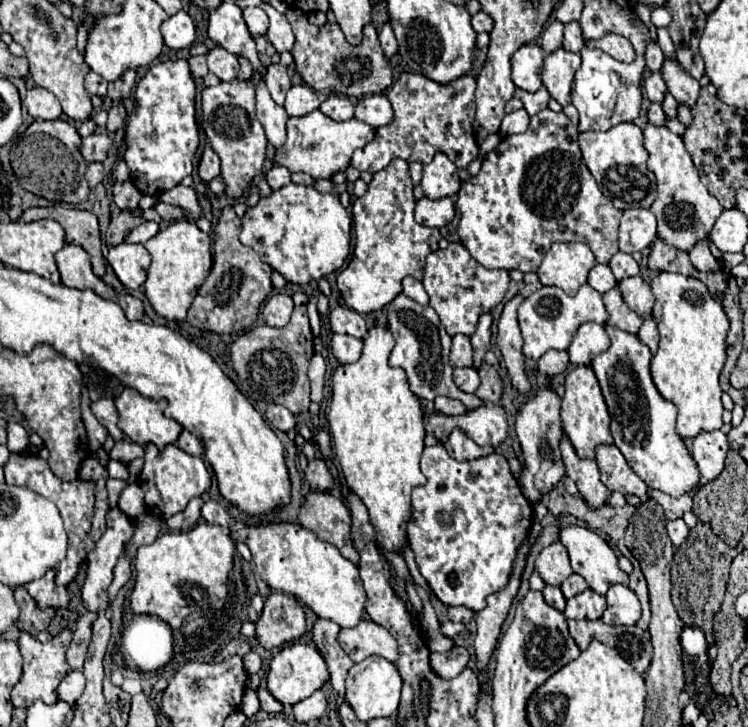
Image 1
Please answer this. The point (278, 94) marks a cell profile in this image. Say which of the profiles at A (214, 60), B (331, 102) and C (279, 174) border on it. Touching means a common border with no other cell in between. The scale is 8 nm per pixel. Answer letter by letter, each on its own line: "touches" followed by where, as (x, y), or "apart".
A: apart
B: apart
C: apart

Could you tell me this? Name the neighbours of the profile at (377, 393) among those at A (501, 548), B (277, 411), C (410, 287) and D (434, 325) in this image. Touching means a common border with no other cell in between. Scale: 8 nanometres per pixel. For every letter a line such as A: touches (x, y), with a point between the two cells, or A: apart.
A: touches (411, 492)
B: apart
C: apart
D: touches (398, 367)

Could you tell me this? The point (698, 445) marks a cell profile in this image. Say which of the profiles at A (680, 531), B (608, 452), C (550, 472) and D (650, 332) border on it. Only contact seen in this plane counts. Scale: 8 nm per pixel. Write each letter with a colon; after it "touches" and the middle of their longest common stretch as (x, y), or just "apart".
A: apart
B: apart
C: apart
D: apart

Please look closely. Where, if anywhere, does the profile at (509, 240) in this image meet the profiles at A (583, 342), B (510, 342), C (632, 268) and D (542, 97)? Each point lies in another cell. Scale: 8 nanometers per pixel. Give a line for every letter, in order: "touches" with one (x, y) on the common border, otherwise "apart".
A: apart
B: apart
C: touches (612, 255)
D: touches (539, 112)

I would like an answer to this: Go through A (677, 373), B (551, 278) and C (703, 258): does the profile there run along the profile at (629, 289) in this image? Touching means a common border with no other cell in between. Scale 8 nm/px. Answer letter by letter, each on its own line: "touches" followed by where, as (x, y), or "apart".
A: touches (654, 297)
B: apart
C: apart

